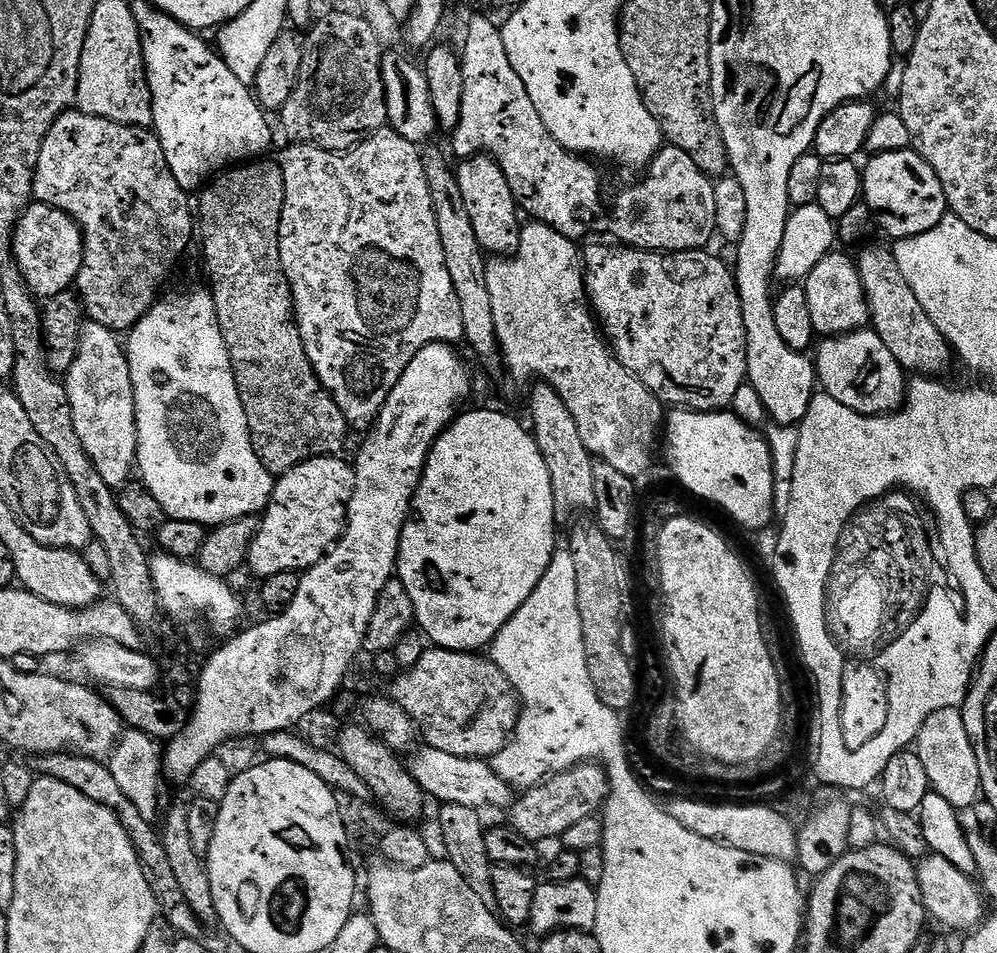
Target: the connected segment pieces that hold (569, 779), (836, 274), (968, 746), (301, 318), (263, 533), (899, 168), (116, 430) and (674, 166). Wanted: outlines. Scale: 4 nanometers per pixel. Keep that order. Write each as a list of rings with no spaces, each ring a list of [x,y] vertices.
[[[599,763],[575,764],[570,770],[549,776],[541,784],[517,795],[507,813],[507,823],[518,830],[522,838],[533,842],[563,837],[570,826],[582,822],[582,818],[597,815],[603,809],[604,801],[608,798],[608,782],[608,773]]]
[[[840,250],[829,252],[814,270],[810,270],[802,287],[806,290],[806,302],[810,302],[814,330],[821,337],[844,336],[847,332],[859,332],[861,328],[869,327],[868,303],[853,257],[843,256]]]
[[[947,708],[938,710],[938,714],[930,714],[916,736],[914,751],[918,758],[922,758],[929,789],[946,798],[952,807],[971,809],[981,799],[978,758],[974,754],[970,734],[966,734],[964,713],[960,708]]]
[[[391,130],[378,131],[373,136],[369,136],[368,139],[357,144],[355,148],[349,148],[347,152],[339,154],[329,149],[318,148],[314,144],[303,142],[292,142],[289,145],[289,148],[281,156],[278,156],[280,169],[284,171],[284,205],[282,206],[282,218],[280,219],[280,261],[292,291],[292,306],[296,313],[296,325],[300,331],[302,342],[306,346],[306,358],[310,358],[310,362],[314,366],[314,374],[322,382],[324,389],[334,398],[334,402],[338,402],[338,410],[342,410],[342,414],[348,419],[349,429],[356,431],[357,428],[360,434],[364,434],[367,433],[368,429],[371,428],[374,421],[378,418],[386,398],[390,398],[390,390],[394,390],[394,386],[398,386],[398,378],[402,378],[402,370],[406,370],[406,366],[410,366],[410,362],[414,358],[414,354],[418,354],[418,350],[422,350],[431,344],[446,344],[457,342],[456,340],[458,342],[464,340],[462,306],[458,306],[458,294],[454,294],[454,282],[450,282],[450,273],[446,270],[446,254],[442,254],[442,238],[438,238],[438,222],[434,222],[434,206],[430,202],[430,186],[426,182],[426,170],[424,169],[422,152],[417,145],[406,142],[406,138],[402,138],[398,133]]]
[[[319,456],[294,466],[273,483],[272,497],[260,516],[260,529],[256,532],[248,551],[247,567],[252,568],[256,578],[283,572],[300,572],[313,568],[322,557],[327,556],[332,545],[344,535],[348,522],[348,503],[354,494],[356,470],[340,456]]]
[[[916,151],[906,152],[878,152],[871,157],[872,161],[863,165],[864,174],[864,195],[863,203],[867,204],[872,212],[875,223],[880,226],[886,235],[892,236],[893,241],[909,240],[918,234],[926,234],[934,230],[944,217],[949,215],[948,199],[942,190],[942,182],[938,182],[938,174]]]
[[[85,323],[80,330],[78,354],[66,373],[66,387],[70,398],[70,410],[74,418],[74,434],[78,434],[78,442],[82,442],[82,450],[86,450],[98,474],[102,474],[106,486],[110,486],[113,490],[123,488],[133,479],[136,468],[136,407],[128,353],[121,337],[111,328],[101,324]]]
[[[671,146],[661,147],[656,153],[648,174],[641,184],[630,185],[616,200],[616,209],[612,212],[612,232],[620,239],[617,241],[629,248],[641,248],[644,252],[695,252],[707,249],[712,236],[714,240],[717,235],[713,177],[698,170],[698,162],[694,162],[686,150]]]

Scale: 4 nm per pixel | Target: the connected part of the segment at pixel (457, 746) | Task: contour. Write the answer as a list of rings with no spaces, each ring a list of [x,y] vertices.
[[[432,646],[425,650],[422,658],[418,658],[414,667],[401,671],[391,684],[392,699],[402,706],[402,710],[406,710],[406,714],[410,714],[423,743],[434,750],[471,760],[491,758],[507,746],[516,731],[520,717],[520,698],[516,694],[516,687],[487,655]]]

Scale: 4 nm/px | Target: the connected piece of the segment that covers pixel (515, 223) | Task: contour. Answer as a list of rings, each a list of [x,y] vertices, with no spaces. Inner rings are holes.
[[[483,154],[460,160],[457,165],[454,171],[458,178],[458,190],[462,190],[462,202],[466,202],[470,223],[474,225],[474,238],[478,238],[481,248],[493,257],[507,258],[513,255],[520,245],[522,213],[506,174],[502,174],[502,166],[498,166],[493,156]]]

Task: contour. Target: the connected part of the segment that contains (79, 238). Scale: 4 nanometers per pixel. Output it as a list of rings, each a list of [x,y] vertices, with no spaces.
[[[33,202],[20,215],[12,233],[12,258],[33,296],[47,298],[69,291],[82,270],[83,257],[84,235],[70,214]]]

